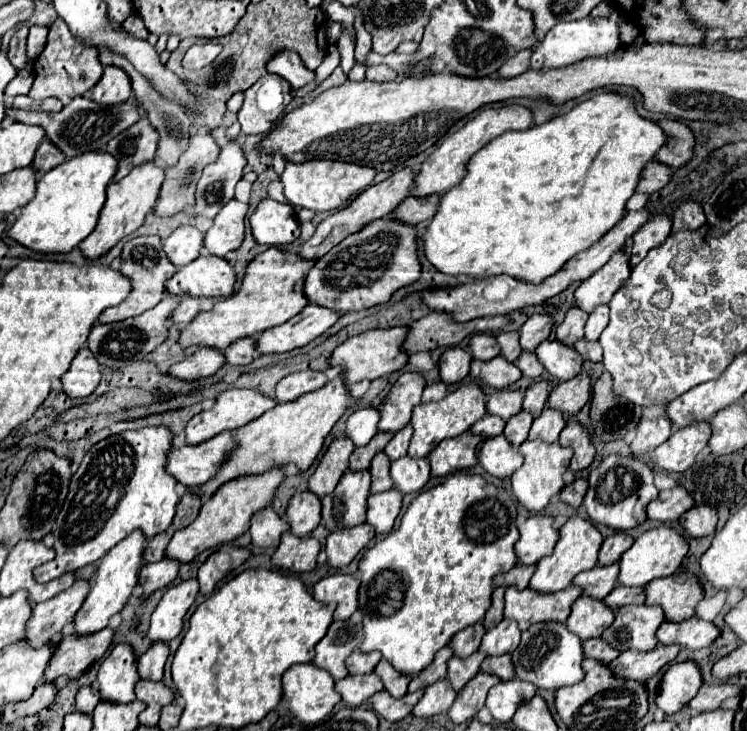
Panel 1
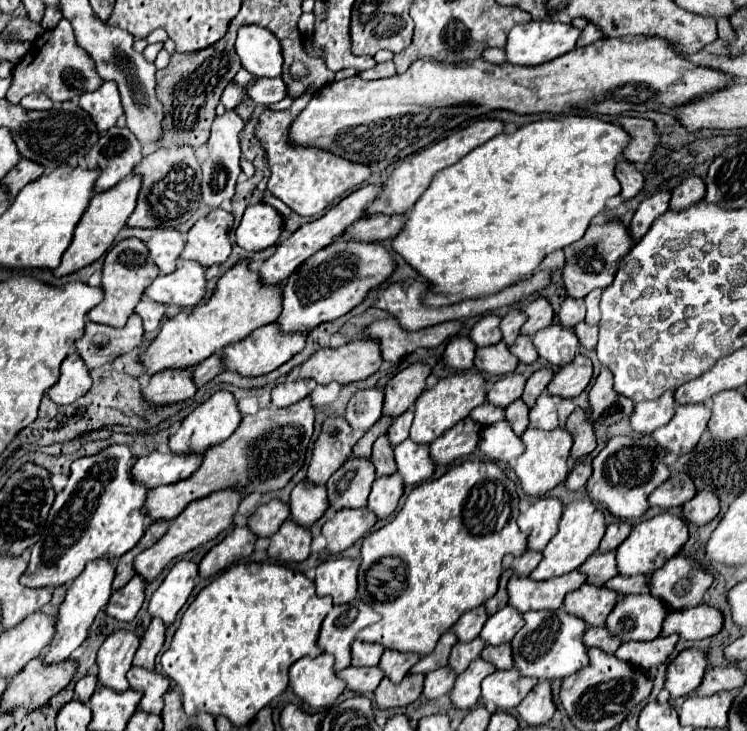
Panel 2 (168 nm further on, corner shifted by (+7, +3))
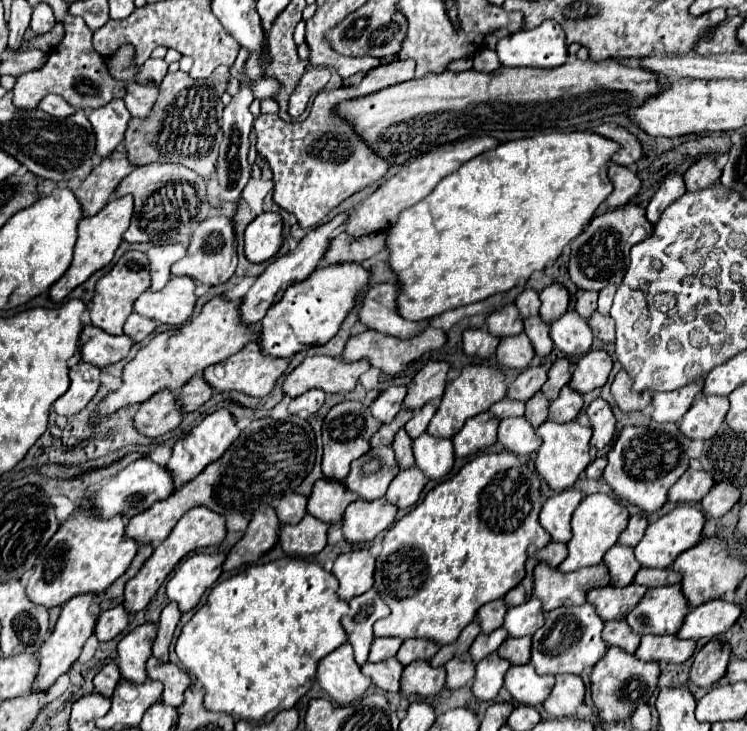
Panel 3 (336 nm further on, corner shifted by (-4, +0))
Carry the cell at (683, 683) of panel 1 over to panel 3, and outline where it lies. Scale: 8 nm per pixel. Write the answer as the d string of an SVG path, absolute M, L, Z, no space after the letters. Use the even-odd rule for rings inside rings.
M711 639L697 655L691 667L689 679L701 687L715 685L727 671L727 663L731 659L731 645Z

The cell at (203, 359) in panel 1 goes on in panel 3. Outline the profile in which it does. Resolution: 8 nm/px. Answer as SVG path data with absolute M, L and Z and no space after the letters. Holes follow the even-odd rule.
M165 389L139 405L133 423L141 435L155 439L179 427L181 419L183 419L183 411L175 401L175 395Z

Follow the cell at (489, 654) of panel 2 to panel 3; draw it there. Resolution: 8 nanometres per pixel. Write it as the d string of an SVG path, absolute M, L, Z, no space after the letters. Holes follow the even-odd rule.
M507 637L497 653L509 659L513 665L525 665L531 657L531 637Z

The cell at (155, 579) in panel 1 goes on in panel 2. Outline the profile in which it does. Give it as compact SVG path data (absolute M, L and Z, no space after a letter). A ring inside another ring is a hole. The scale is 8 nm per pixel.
M136 574L124 588L116 590L112 594L108 606L106 606L108 616L118 618L118 620L124 620L124 622L130 622L138 614L138 610L140 610L140 606L144 602L146 584L148 582L142 576Z

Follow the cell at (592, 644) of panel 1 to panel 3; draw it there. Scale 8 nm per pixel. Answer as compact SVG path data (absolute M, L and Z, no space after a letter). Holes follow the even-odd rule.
M615 619L615 621L607 621L605 629L603 629L603 639L607 641L607 645L617 645L627 653L635 653L639 643L641 643L641 635L635 635L625 621Z

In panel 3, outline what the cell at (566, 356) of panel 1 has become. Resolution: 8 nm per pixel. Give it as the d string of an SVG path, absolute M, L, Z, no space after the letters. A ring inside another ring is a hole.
M567 311L551 323L551 339L565 355L583 355L591 347L593 333L587 319L577 311Z

